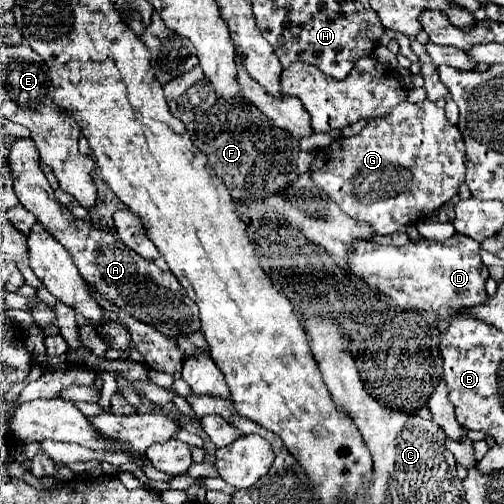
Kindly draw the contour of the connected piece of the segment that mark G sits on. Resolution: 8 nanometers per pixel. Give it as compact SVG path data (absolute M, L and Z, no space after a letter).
M403 101L391 115L369 121L359 135L317 151L309 175L349 217L369 223L377 235L391 235L451 201L465 181L465 143L433 101Z

